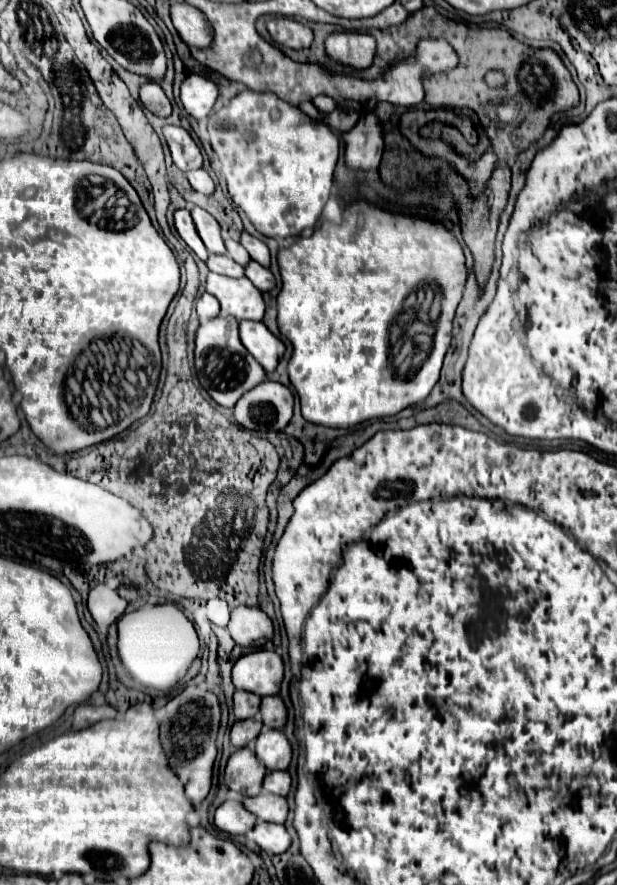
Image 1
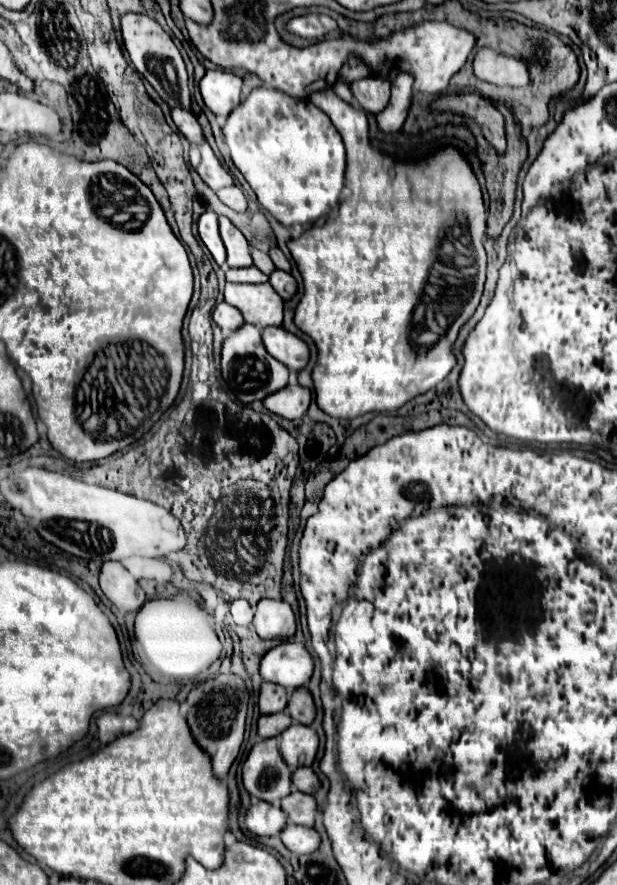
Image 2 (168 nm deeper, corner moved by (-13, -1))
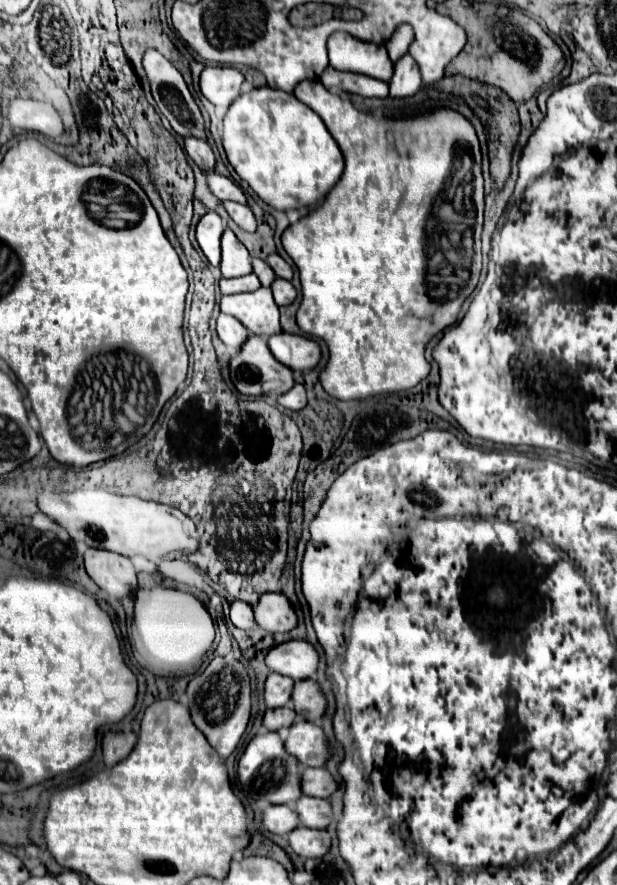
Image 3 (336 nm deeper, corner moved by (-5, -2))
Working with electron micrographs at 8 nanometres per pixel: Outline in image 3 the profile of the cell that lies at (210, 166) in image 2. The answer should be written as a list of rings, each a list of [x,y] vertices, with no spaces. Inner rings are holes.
[[[206,172],[208,174],[208,182],[212,192],[220,198],[220,200],[234,200],[240,204],[248,204],[248,196],[244,194],[244,190],[240,186],[236,186],[230,178],[220,176],[218,172]]]

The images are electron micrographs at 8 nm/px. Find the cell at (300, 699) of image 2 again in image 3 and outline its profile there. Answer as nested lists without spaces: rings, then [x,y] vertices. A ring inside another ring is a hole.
[[[300,680],[294,684],[292,692],[294,710],[310,722],[320,722],[326,712],[326,698],[314,680]]]

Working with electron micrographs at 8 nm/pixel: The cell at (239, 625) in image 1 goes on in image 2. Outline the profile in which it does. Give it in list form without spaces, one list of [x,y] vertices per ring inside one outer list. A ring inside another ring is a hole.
[[[260,599],[254,615],[254,629],[260,639],[290,639],[296,633],[294,611],[286,601]]]

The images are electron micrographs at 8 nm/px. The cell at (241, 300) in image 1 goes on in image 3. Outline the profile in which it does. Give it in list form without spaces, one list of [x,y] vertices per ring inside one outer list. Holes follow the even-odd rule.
[[[258,288],[252,294],[222,296],[220,310],[240,320],[250,330],[250,334],[270,338],[282,332],[278,306],[272,298],[270,288]]]

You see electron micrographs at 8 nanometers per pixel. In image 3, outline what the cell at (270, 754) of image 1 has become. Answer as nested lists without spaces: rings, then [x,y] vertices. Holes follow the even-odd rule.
[[[296,720],[296,724],[292,724],[288,730],[286,748],[304,766],[324,768],[330,760],[330,746],[322,728],[308,720]]]

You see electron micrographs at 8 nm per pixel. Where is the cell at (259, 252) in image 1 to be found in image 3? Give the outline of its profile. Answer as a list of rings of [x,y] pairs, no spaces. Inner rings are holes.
[[[270,254],[268,256],[268,260],[266,260],[268,264],[270,264],[270,268],[276,272],[276,276],[278,278],[284,278],[284,280],[292,280],[292,268],[278,256],[278,254]]]

